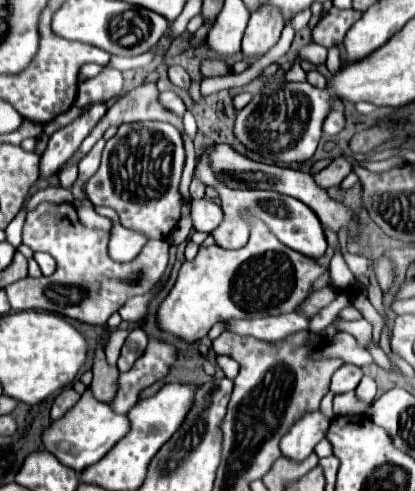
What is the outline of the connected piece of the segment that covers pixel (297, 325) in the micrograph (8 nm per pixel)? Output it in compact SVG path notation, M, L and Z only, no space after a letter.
M298 311L292 313L284 313L278 317L264 317L264 319L250 319L250 321L230 321L230 329L232 333L240 333L240 335L252 335L252 337L260 337L266 341L276 341L276 339L284 339L286 335L292 335L296 331L308 331L310 319L304 317Z

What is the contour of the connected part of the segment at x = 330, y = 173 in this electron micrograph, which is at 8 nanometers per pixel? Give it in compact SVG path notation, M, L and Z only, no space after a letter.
M336 157L326 169L322 169L320 173L314 175L316 183L322 187L322 189L328 189L332 185L340 185L342 179L352 173L352 163L346 159L346 157Z

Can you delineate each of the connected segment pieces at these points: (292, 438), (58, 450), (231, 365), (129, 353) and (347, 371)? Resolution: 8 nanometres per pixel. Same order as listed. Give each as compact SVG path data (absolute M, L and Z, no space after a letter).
M310 411L302 415L298 421L292 423L288 433L282 437L280 441L282 455L294 461L306 459L314 451L316 443L326 437L328 425L330 419L322 415L322 411Z
M86 389L80 401L70 411L66 411L60 419L56 419L50 427L42 431L42 443L46 451L58 457L60 463L80 473L86 467L98 463L126 433L128 433L128 417L112 413L112 409L106 403L96 401Z
M216 355L216 365L218 365L218 367L224 371L224 375L230 377L230 379L234 379L236 373L238 373L238 363L236 363L232 357L228 357L228 355Z
M136 327L136 329L130 331L128 339L126 339L124 345L122 345L120 359L118 359L118 370L120 372L130 370L128 365L132 365L132 363L144 353L146 343L148 343L148 337L146 337L146 333L144 333L140 327Z
M342 365L334 375L332 375L332 383L330 389L334 393L346 393L346 391L354 391L358 387L362 379L362 369L356 365Z

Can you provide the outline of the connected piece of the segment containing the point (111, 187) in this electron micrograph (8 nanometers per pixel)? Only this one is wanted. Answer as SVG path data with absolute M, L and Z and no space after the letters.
M160 121L126 123L126 125L120 125L118 133L106 143L102 153L102 165L98 173L88 181L86 193L92 205L112 207L126 229L144 233L148 239L168 239L180 219L182 197L180 197L178 185L180 185L182 169L184 169L184 143L176 127Z

